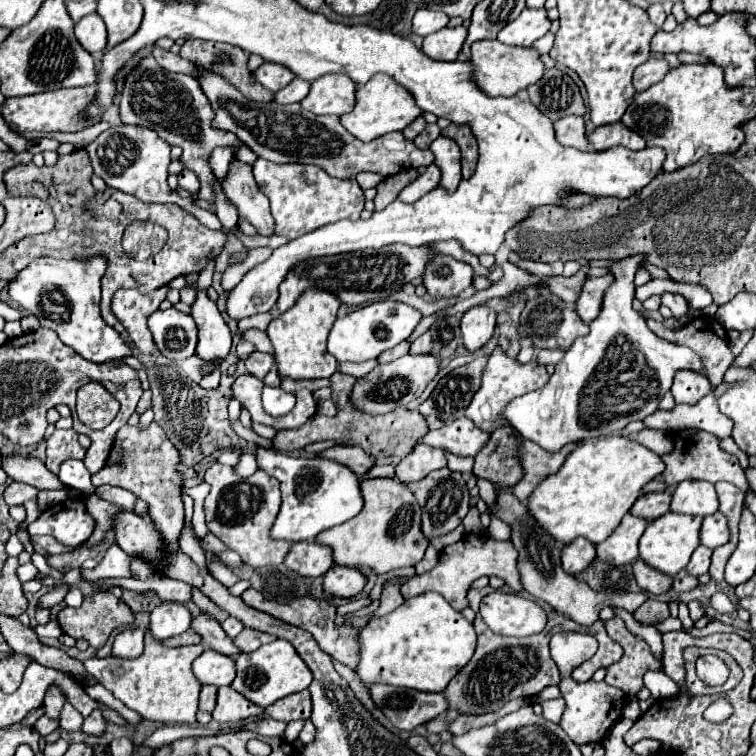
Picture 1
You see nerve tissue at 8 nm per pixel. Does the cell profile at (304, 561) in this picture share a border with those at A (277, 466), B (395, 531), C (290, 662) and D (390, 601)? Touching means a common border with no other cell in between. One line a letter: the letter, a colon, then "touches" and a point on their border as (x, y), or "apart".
A: touches (303, 540)
B: touches (329, 548)
C: apart
D: apart

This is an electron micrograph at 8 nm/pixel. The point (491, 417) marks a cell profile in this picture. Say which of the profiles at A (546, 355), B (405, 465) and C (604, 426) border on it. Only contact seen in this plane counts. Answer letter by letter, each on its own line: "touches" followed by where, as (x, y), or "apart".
A: touches (539, 363)
B: apart
C: touches (520, 396)

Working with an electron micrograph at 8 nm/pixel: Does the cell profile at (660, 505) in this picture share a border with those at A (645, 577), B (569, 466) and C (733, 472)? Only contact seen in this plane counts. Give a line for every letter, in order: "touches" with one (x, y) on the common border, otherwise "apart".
A: apart
B: touches (634, 502)
C: touches (654, 491)

